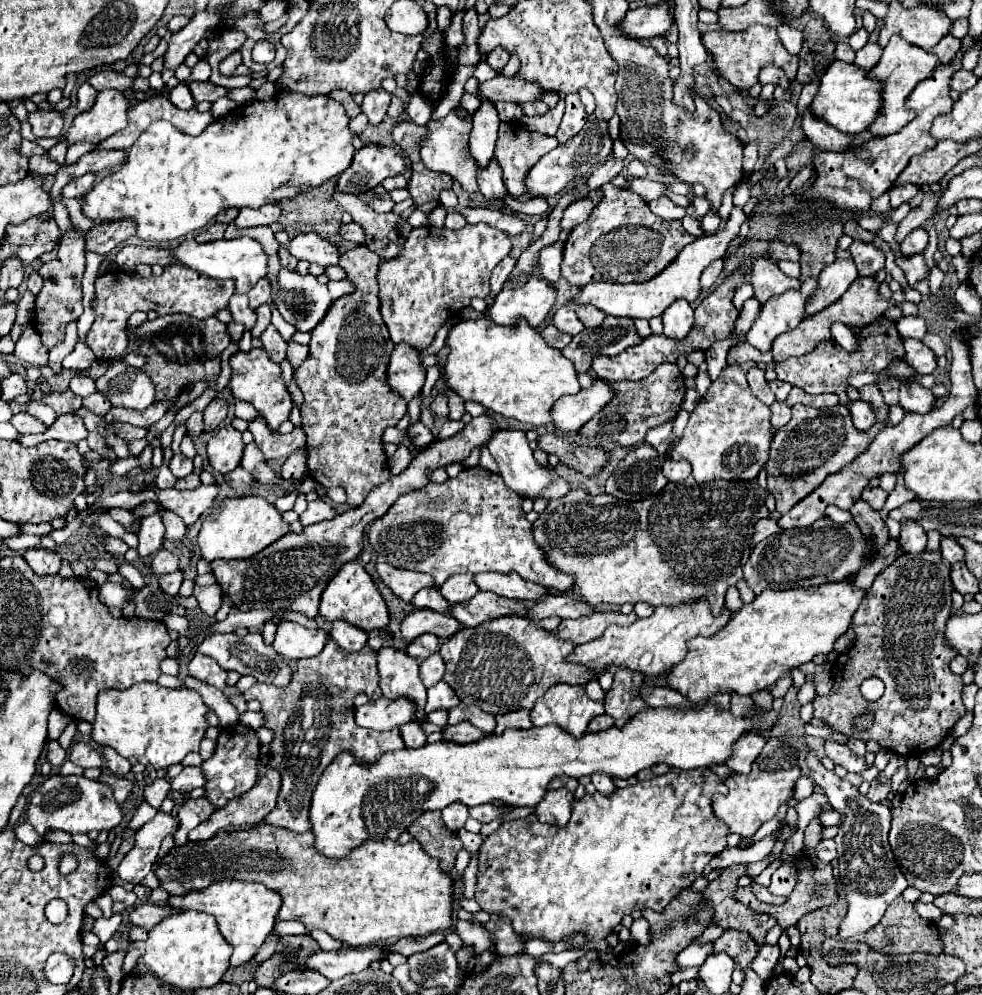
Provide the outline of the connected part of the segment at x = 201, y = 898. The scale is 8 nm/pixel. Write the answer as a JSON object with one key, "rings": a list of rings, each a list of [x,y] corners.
{"rings":[[[219,880],[219,882],[213,882],[207,890],[203,888],[203,890],[189,892],[185,898],[171,896],[169,904],[183,908],[183,910],[199,910],[199,912],[215,916],[215,920],[219,924],[219,932],[233,946],[231,966],[241,966],[257,954],[257,950],[263,946],[267,936],[271,934],[277,912],[281,908],[281,896],[263,884],[239,882],[239,880]]]}

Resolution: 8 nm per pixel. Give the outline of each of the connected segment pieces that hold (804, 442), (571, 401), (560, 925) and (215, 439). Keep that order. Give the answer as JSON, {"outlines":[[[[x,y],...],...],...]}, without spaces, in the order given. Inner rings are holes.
{"outlines":[[[[803,404],[793,406],[793,418],[777,432],[767,462],[767,468],[779,470],[779,476],[767,478],[767,488],[777,502],[777,512],[789,512],[799,500],[809,496],[829,474],[835,474],[845,464],[853,462],[861,452],[865,452],[865,448],[873,440],[873,434],[877,434],[883,426],[885,424],[877,422],[873,426],[873,432],[865,436],[865,432],[857,432],[857,428],[853,428],[849,410],[845,406],[825,410],[809,408]]],[[[595,380],[589,388],[573,396],[563,396],[553,408],[553,422],[557,430],[571,434],[589,422],[605,404],[613,400],[615,392],[605,380]]],[[[671,768],[671,772],[645,780],[645,782],[637,782],[635,786],[625,786],[625,788],[615,788],[615,792],[611,796],[603,796],[599,792],[595,794],[585,794],[581,800],[575,800],[575,804],[571,806],[571,822],[561,828],[561,826],[553,826],[553,824],[541,824],[535,814],[517,820],[517,822],[503,822],[501,828],[491,834],[489,838],[483,840],[481,846],[481,856],[479,856],[479,872],[477,872],[477,890],[475,890],[475,900],[479,902],[479,906],[489,912],[489,914],[499,914],[499,916],[507,916],[513,922],[513,928],[523,934],[525,938],[545,938],[549,942],[559,942],[563,938],[567,938],[569,934],[575,932],[585,932],[589,936],[589,940],[597,942],[603,940],[613,926],[617,926],[621,922],[621,918],[631,914],[633,910],[645,910],[645,908],[653,908],[655,912],[659,912],[661,908],[665,908],[669,904],[669,900],[673,900],[673,896],[677,896],[677,892],[681,892],[681,888],[691,886],[701,874],[703,868],[709,864],[709,860],[723,852],[727,846],[727,834],[729,828],[727,824],[723,824],[719,818],[715,818],[713,808],[711,808],[711,796],[715,793],[727,794],[728,788],[723,782],[723,778],[719,778],[715,772],[711,772],[709,768],[695,768],[695,770],[675,770]]],[[[227,424],[221,430],[217,430],[217,434],[213,434],[211,440],[207,442],[209,464],[217,472],[227,474],[241,464],[243,448],[245,444],[241,440],[241,432],[237,432],[231,424]]]]}

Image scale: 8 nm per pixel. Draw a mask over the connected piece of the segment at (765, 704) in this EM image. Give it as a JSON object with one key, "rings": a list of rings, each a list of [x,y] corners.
{"rings":[[[762,690],[755,693],[759,693],[759,694],[754,694],[754,693],[752,694],[752,698],[756,703],[756,705],[758,705],[765,711],[771,710],[773,697],[769,694],[770,692],[767,690]]]}

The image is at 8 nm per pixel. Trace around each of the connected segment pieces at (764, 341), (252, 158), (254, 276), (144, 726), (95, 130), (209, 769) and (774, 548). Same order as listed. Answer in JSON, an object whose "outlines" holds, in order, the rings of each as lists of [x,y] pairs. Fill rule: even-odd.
{"outlines":[[[[809,276],[799,278],[799,282],[801,282],[799,290],[789,290],[761,304],[761,312],[745,336],[745,340],[751,346],[755,346],[761,352],[769,352],[773,340],[779,334],[797,328],[797,324],[805,318],[805,304],[809,296],[815,294],[819,278]]],[[[297,92],[275,96],[267,102],[253,100],[251,104],[243,104],[231,110],[227,116],[215,120],[199,136],[183,134],[165,120],[153,122],[129,150],[127,162],[117,172],[99,180],[95,188],[85,194],[83,212],[93,222],[133,218],[141,240],[171,242],[187,236],[189,232],[205,228],[221,210],[245,206],[261,208],[321,186],[329,178],[349,168],[355,152],[351,140],[353,134],[349,130],[349,118],[341,104],[329,96],[309,98]]],[[[241,236],[235,240],[217,240],[217,242],[207,242],[207,244],[197,244],[195,240],[187,240],[171,250],[179,258],[179,264],[183,266],[189,266],[211,278],[235,280],[237,294],[247,294],[261,278],[269,278],[267,252],[257,240],[249,236]]],[[[141,682],[127,690],[107,688],[99,692],[91,740],[97,746],[117,750],[123,758],[145,756],[155,770],[169,768],[179,764],[189,752],[199,752],[199,742],[207,730],[205,712],[209,710],[201,696],[189,688],[169,690],[155,682]]],[[[101,90],[97,94],[95,106],[73,120],[73,126],[65,132],[63,140],[67,140],[69,144],[77,140],[97,144],[127,126],[127,110],[129,102],[123,92]]],[[[233,724],[229,728],[223,728],[219,738],[217,738],[217,748],[215,754],[201,764],[203,774],[205,774],[205,798],[215,806],[221,808],[229,800],[239,798],[241,794],[249,792],[255,782],[257,782],[257,762],[259,762],[259,738],[257,732],[243,726],[243,724]]],[[[821,518],[809,528],[783,530],[781,534],[773,534],[767,540],[755,544],[743,568],[743,576],[755,594],[761,594],[765,588],[785,590],[821,586],[825,582],[843,582],[867,562],[869,550],[871,544],[863,538],[857,526],[851,522],[837,526],[829,518]]]]}

